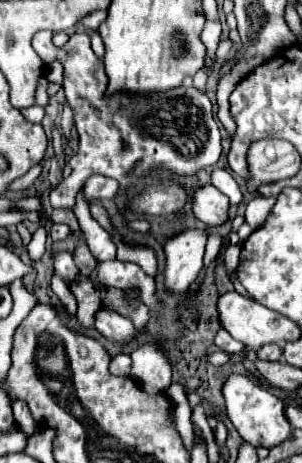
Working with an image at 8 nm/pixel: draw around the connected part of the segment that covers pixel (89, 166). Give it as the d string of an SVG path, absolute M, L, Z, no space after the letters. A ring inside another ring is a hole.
M40 31L32 39L32 47L44 63L52 63L56 59L60 63L64 63L64 93L74 111L74 123L76 123L76 129L80 135L80 147L78 147L76 155L68 159L72 173L68 177L64 177L62 183L56 189L52 189L52 193L50 193L52 209L70 209L72 211L76 203L76 195L90 175L114 177L120 183L118 195L124 195L126 189L132 187L134 181L140 175L144 175L150 167L166 167L178 175L194 175L202 167L216 165L216 161L220 157L220 131L218 131L218 125L212 115L210 99L202 91L198 91L194 87L190 87L190 89L176 87L176 89L170 89L168 93L160 93L160 95L152 95L152 97L114 95L114 97L106 99L104 91L108 85L108 77L104 73L104 63L94 55L92 47L90 47L90 37L86 33L74 33L68 39L68 43L58 49L52 43L52 33ZM132 167L136 167L134 173L130 173Z

